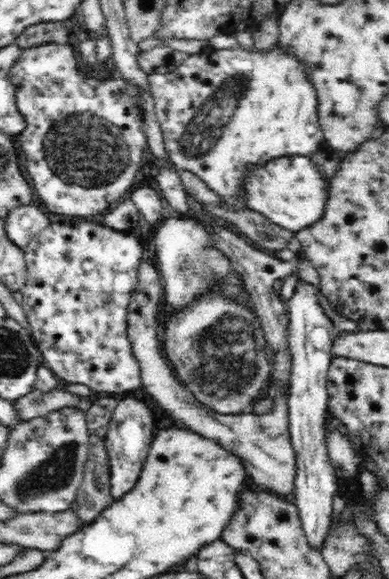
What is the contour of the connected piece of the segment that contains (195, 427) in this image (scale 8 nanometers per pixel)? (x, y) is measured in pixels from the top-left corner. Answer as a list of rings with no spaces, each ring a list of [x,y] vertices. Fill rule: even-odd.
[[[144,260],[138,265],[137,279],[135,292],[146,292],[149,303],[142,306],[136,304],[134,296],[130,297],[127,337],[134,356],[138,360],[141,381],[146,392],[162,408],[172,412],[170,414],[172,418],[182,420],[186,429],[207,440],[214,441],[224,450],[228,450],[230,454],[234,454],[252,483],[257,484],[258,487],[266,488],[272,494],[292,498],[294,496],[295,458],[290,444],[290,431],[288,431],[287,385],[289,385],[289,381],[286,381],[286,384],[275,384],[278,389],[276,408],[264,416],[254,416],[251,412],[223,415],[199,402],[194,394],[190,393],[184,382],[179,380],[175,368],[164,354],[162,334],[158,334],[158,310],[162,310],[163,282],[152,261]]]

